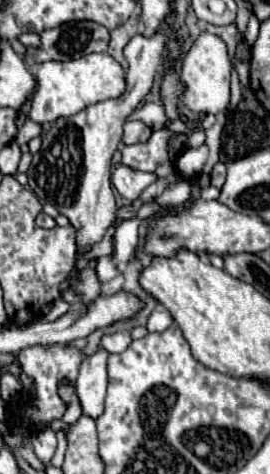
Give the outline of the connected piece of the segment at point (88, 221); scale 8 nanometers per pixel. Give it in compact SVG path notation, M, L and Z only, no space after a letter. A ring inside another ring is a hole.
M169 18L161 32L151 38L137 34L125 46L125 58L129 62L127 70L127 90L115 100L103 100L83 108L81 112L57 118L55 124L43 134L41 150L33 156L33 162L27 170L29 186L39 198L41 204L53 204L59 214L65 214L69 222L77 228L77 242L81 254L89 250L91 244L99 242L107 228L115 222L117 204L111 190L111 158L121 144L123 124L127 116L137 108L137 104L151 90L157 66L161 66L161 56L165 52L165 40L171 34L171 24L175 18Z

